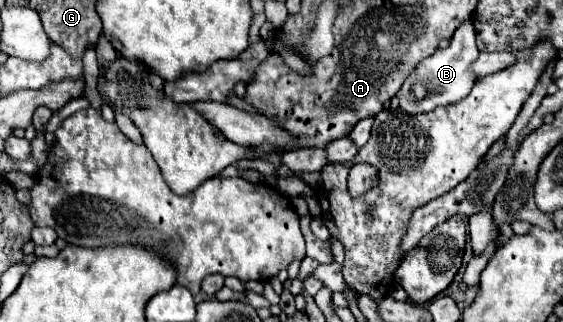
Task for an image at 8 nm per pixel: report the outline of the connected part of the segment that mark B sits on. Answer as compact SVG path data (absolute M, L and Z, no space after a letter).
M466 18L458 30L454 32L450 46L446 50L436 50L434 56L422 60L418 68L406 78L402 88L398 90L398 102L400 108L408 114L424 114L434 110L436 106L448 106L450 102L462 100L466 94L470 94L476 76L468 70L468 64L478 58L480 50L476 48L476 38L474 38L474 24L470 18Z

